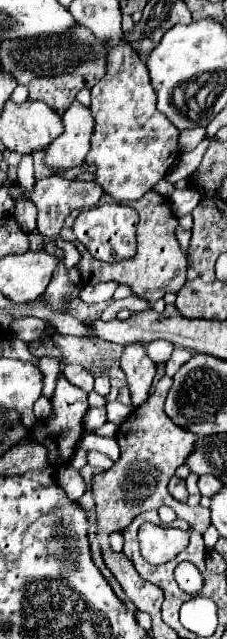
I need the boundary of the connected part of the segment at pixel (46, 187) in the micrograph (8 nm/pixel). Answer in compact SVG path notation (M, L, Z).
M48 176L48 178L42 178L36 182L34 190L28 192L24 190L24 196L30 198L36 208L38 208L38 230L40 234L44 236L56 236L64 224L64 218L72 212L72 210L78 210L78 208L92 208L94 204L98 204L100 196L104 194L102 188L96 184L96 182L86 182L86 180L66 180L62 176Z

